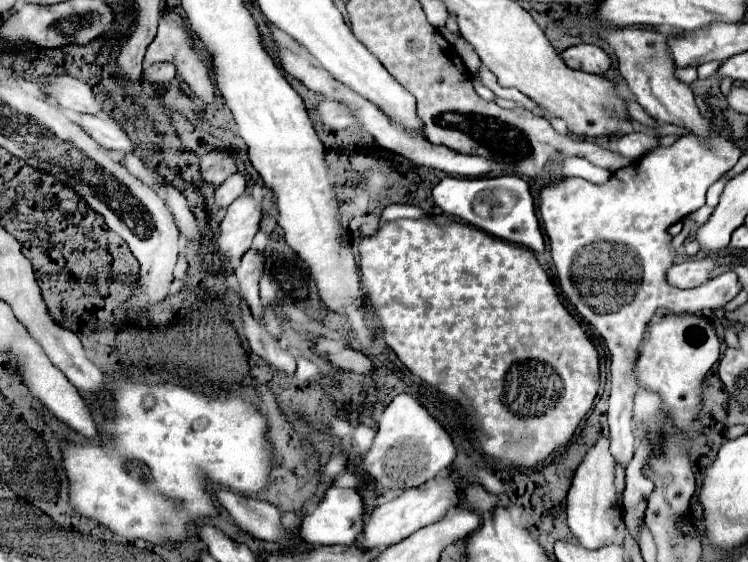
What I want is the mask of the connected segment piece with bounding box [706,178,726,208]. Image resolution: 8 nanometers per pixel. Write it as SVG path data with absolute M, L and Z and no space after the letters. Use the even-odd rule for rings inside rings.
M720 178L714 186L708 188L708 196L706 196L706 204L710 208L714 208L714 204L718 204L718 198L720 198L720 192L724 190L724 184L726 184L726 178Z

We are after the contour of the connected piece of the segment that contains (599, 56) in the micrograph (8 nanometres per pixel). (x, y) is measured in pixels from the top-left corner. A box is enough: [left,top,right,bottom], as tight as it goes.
[560,44,610,74]

